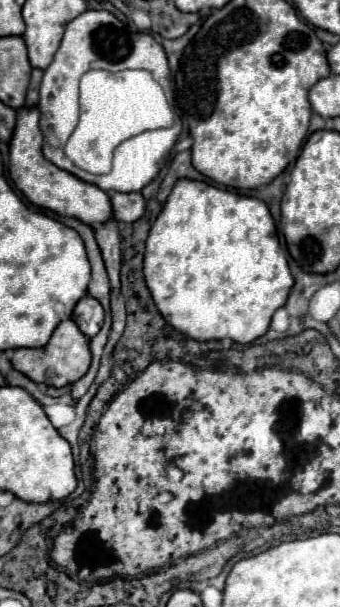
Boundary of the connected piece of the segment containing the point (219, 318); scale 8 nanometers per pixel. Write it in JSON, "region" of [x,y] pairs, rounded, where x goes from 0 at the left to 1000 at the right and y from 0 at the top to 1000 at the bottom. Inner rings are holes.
{"region":[[[529,295],[441,374],[424,417],[424,460],[488,532],[571,562],[676,558],[729,568],[771,555],[794,539],[806,512],[835,506],[865,473],[841,420],[806,387],[806,361],[776,331],[600,298]]]}

